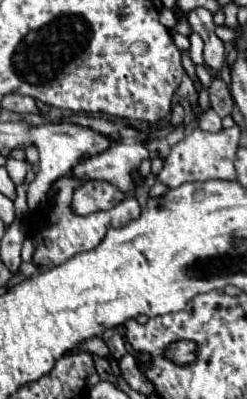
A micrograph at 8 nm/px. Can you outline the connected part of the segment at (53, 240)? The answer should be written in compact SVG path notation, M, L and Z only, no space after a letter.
M59 178L55 182L55 188L57 188L55 204L53 204L53 208L47 210L47 218L39 218L39 222L35 222L37 230L33 232L33 244L35 244L33 262L37 266L41 266L41 264L43 266L59 266L59 264L67 262L69 258L73 258L75 254L95 248L103 240L109 226L119 228L119 226L125 226L131 220L139 218L139 202L137 200L123 200L121 204L117 204L115 208L105 210L105 212L95 212L95 214L89 214L89 216L75 216L71 212L69 204L71 204L71 198L73 198L73 190L81 182L83 180L77 180L77 178Z

